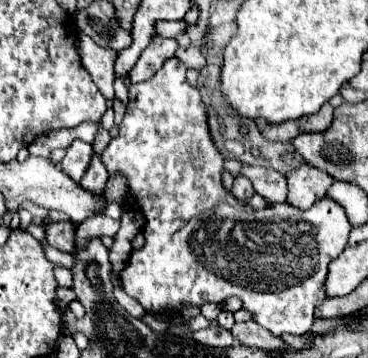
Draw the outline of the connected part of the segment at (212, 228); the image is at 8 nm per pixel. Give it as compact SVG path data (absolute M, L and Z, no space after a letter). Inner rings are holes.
M171 57L149 81L131 85L129 105L119 125L119 135L111 139L109 147L101 153L109 173L119 171L127 177L135 203L145 215L145 245L131 253L129 263L121 273L121 285L115 285L113 295L133 317L143 317L145 311L181 311L181 305L219 305L235 295L243 301L245 309L255 313L255 321L273 335L305 335L311 331L315 307L325 297L327 265L339 257L347 245L351 231L347 215L343 213L343 207L329 197L321 197L305 211L289 203L251 211L245 203L237 201L229 193L233 175L223 169L225 159L215 147L209 131L207 107L201 101L199 91L187 83L185 73L187 67Z

